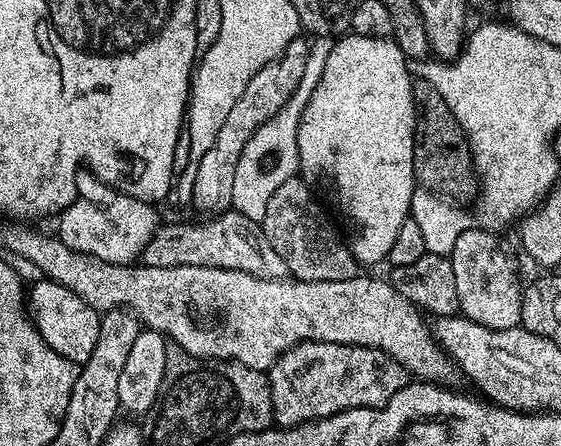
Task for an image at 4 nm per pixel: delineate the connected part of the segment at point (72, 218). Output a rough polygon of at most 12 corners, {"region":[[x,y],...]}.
{"region":[[76,173],[58,215],[74,252],[126,266],[162,225],[153,203]]}

